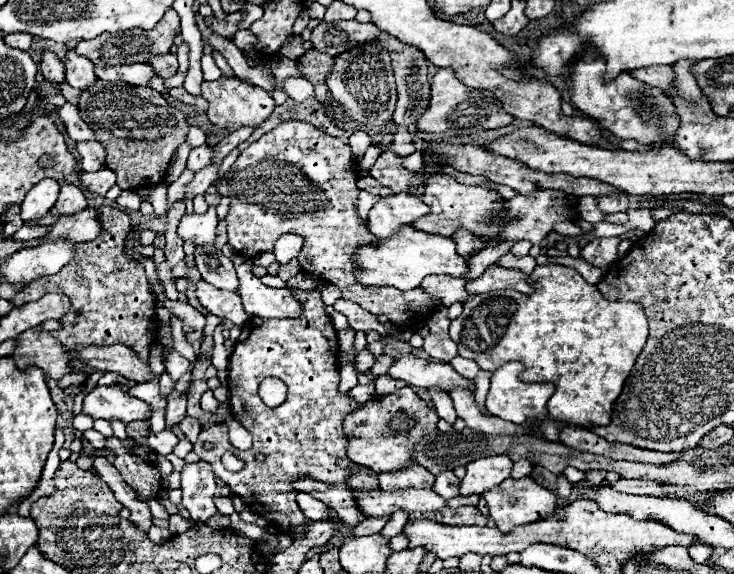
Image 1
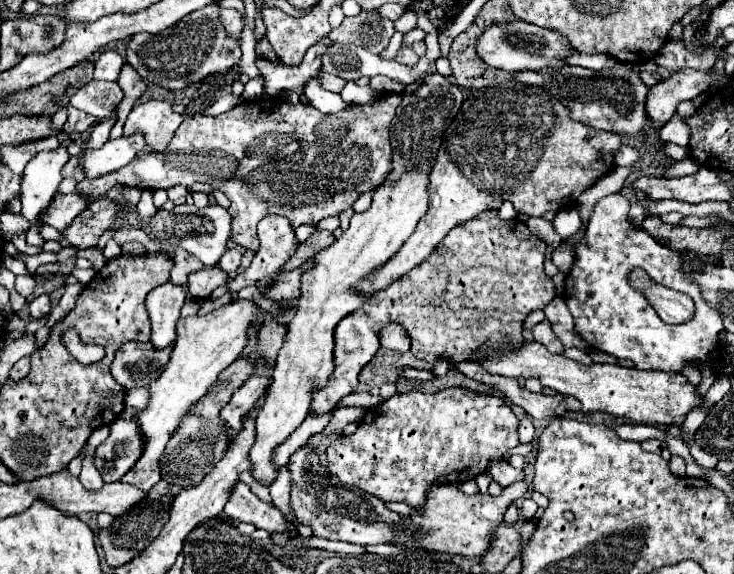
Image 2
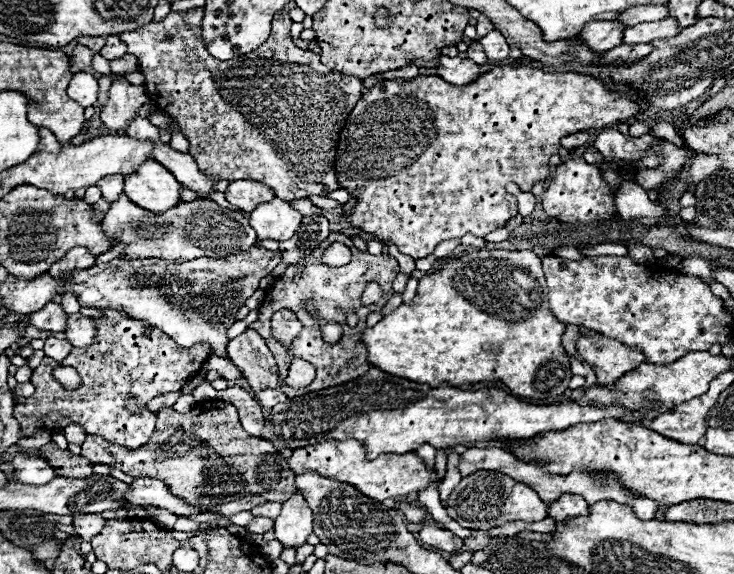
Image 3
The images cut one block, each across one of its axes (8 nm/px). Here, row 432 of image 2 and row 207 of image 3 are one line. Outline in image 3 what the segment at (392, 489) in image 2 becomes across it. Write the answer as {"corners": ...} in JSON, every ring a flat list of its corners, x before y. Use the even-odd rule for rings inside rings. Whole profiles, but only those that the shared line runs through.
{"corners":[[502,66,502,68,494,68,490,72,484,72,474,82,464,84,464,86,448,84,448,82,440,80,438,76,416,76,412,80,402,80,402,78,382,80,362,94,362,98,356,102,354,110,348,114,346,124,340,132,334,170,336,170,336,178,338,178,340,188,348,190,350,196,356,200,354,210,344,212,344,216,352,228,360,228,362,232,372,234,378,240,390,240,392,244,398,246,398,250,402,254,408,254,416,260,426,258,444,240,462,238,468,232,474,236,486,236,492,230,502,228,510,218,514,218,518,214,518,202,516,202,514,194,506,192,506,184,512,182,520,188,520,192,530,192,536,182,546,180,550,176,550,168,548,168,550,156,560,150,560,138,562,136,572,134,572,132,580,132,580,130,608,128,610,124,616,124,618,120,632,118,636,114,638,114,638,104,630,102,624,96,618,96,612,90,606,90,602,80,596,80,596,78,584,76,584,74,576,74,576,72,564,72,562,74,562,72,544,72,544,70,530,68,530,66,518,66,518,68]]}

